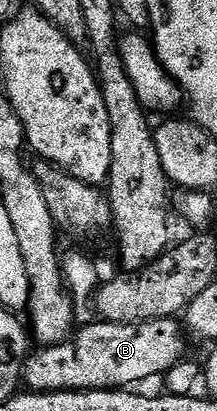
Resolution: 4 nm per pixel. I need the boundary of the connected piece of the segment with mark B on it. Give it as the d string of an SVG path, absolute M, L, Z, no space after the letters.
M177 317L153 318L147 322L97 321L83 330L75 329L64 342L42 346L35 354L33 351L24 367L25 385L30 385L27 387L34 392L130 388L133 382L166 375L187 357L187 335Z

